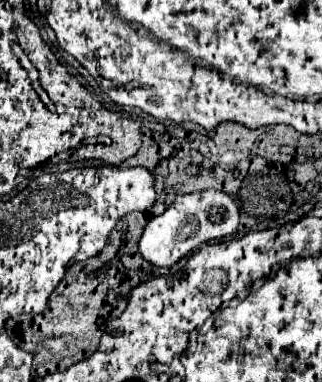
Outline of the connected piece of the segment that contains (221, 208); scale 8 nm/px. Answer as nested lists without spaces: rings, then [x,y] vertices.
[[[215,189],[189,193],[177,197],[163,215],[151,217],[139,241],[139,251],[143,259],[147,259],[149,263],[159,267],[171,267],[181,257],[195,251],[199,245],[233,235],[237,227],[239,227],[239,209],[227,193]]]

